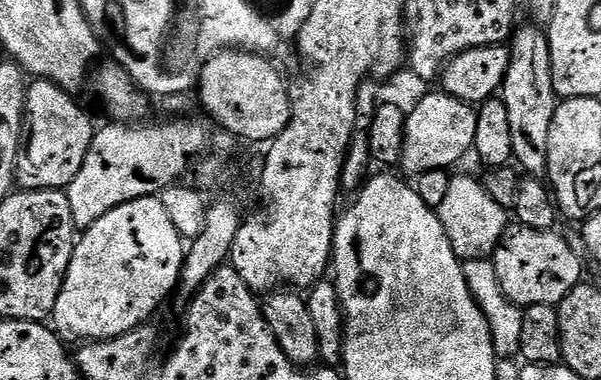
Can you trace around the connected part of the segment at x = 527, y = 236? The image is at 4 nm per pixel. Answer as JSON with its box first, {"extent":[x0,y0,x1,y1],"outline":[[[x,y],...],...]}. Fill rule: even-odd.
{"extent":[492,225,583,307],"outline":[[[511,225],[498,241],[492,261],[500,288],[517,306],[536,304],[557,307],[558,303],[583,281],[582,262],[574,250],[554,230],[537,230],[527,226]]]}

